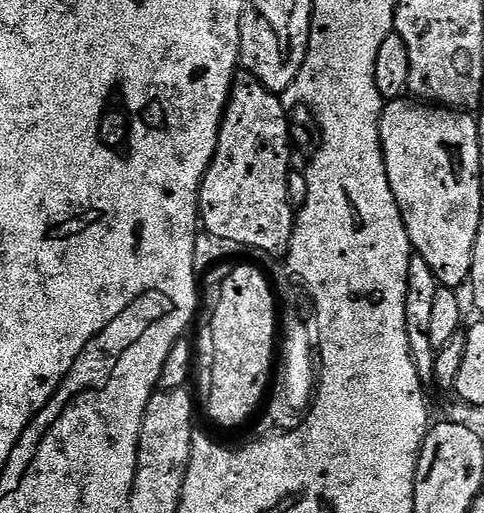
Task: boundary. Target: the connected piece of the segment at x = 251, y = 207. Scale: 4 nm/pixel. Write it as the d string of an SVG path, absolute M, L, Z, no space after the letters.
M242 72L235 77L234 83L230 86L230 99L226 101L226 111L222 113L222 127L218 133L214 159L211 160L210 167L202 178L202 187L198 190L198 213L205 233L219 237L220 240L234 240L239 244L251 245L256 252L262 252L263 250L266 254L278 254L281 250L282 253L289 251L296 212L288 204L288 180L292 165L290 165L290 122L286 119L285 108L287 109L283 99L279 95L273 94L268 88L264 88L264 84L257 82L251 74Z

